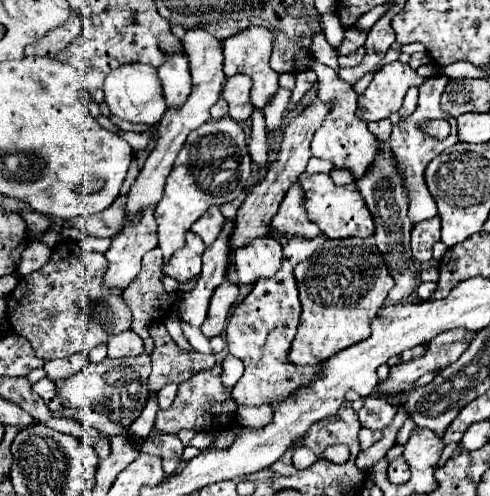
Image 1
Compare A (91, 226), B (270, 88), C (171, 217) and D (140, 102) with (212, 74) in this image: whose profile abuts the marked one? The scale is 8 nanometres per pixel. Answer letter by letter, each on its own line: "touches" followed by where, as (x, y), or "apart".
A: touches (126, 215)
B: touches (223, 60)
C: touches (175, 160)
D: touches (160, 119)

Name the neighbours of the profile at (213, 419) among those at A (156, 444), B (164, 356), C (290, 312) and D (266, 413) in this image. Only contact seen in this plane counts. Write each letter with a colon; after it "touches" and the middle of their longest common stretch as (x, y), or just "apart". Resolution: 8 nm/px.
A: touches (165, 432)
B: touches (196, 373)
C: touches (233, 398)
D: touches (235, 413)

